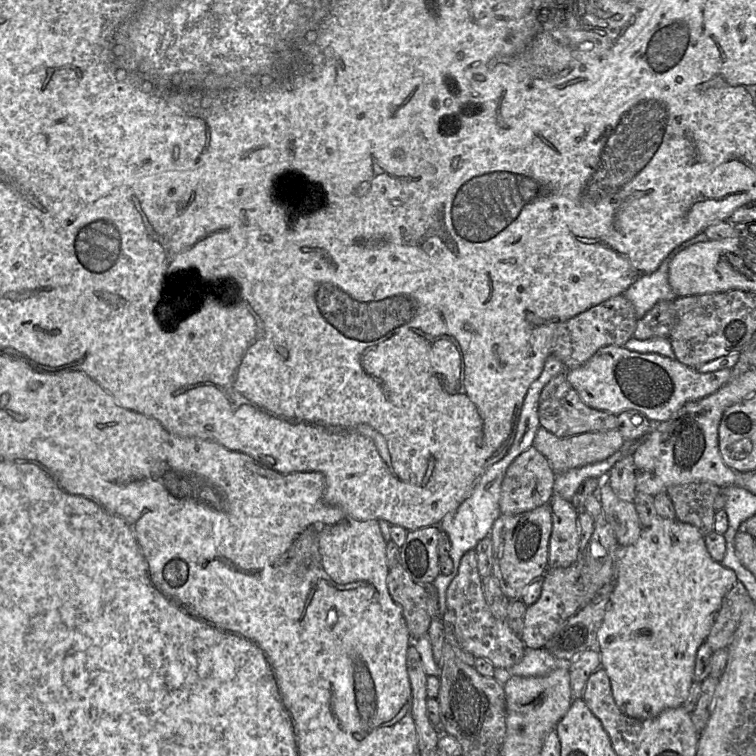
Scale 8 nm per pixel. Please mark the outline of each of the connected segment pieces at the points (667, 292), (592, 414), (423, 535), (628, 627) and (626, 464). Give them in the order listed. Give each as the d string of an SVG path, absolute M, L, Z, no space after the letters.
M665 260L655 272L640 277L623 293L633 304L637 320L656 303L677 298L669 285L668 273L669 260Z
M566 371L551 379L542 389L538 415L540 426L560 438L567 438L585 432L617 429L617 416L586 405L569 383Z
M428 526L407 533L400 547L400 564L414 582L431 586L440 574L438 543L439 526Z
M658 518L649 527L643 528L638 540L634 544L621 548L621 554L617 560L614 573L615 588L611 594L602 624L597 632L597 646L601 660L600 667L609 676L613 698L624 715L639 720L654 719L663 711L676 709L684 704L693 683L697 651L710 633L724 596L731 590L738 579L732 569L723 566L721 562L713 560L707 551L704 536L696 527L680 522L677 519Z
M627 454L618 460L612 466L603 482L606 482L621 500L633 502L637 491L631 454Z

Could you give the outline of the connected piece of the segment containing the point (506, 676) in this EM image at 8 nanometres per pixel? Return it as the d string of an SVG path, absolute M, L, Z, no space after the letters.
M545 648L526 649L520 662L511 668L495 668L493 677L504 685L512 676L540 677L560 668L567 667L567 662L561 662Z

